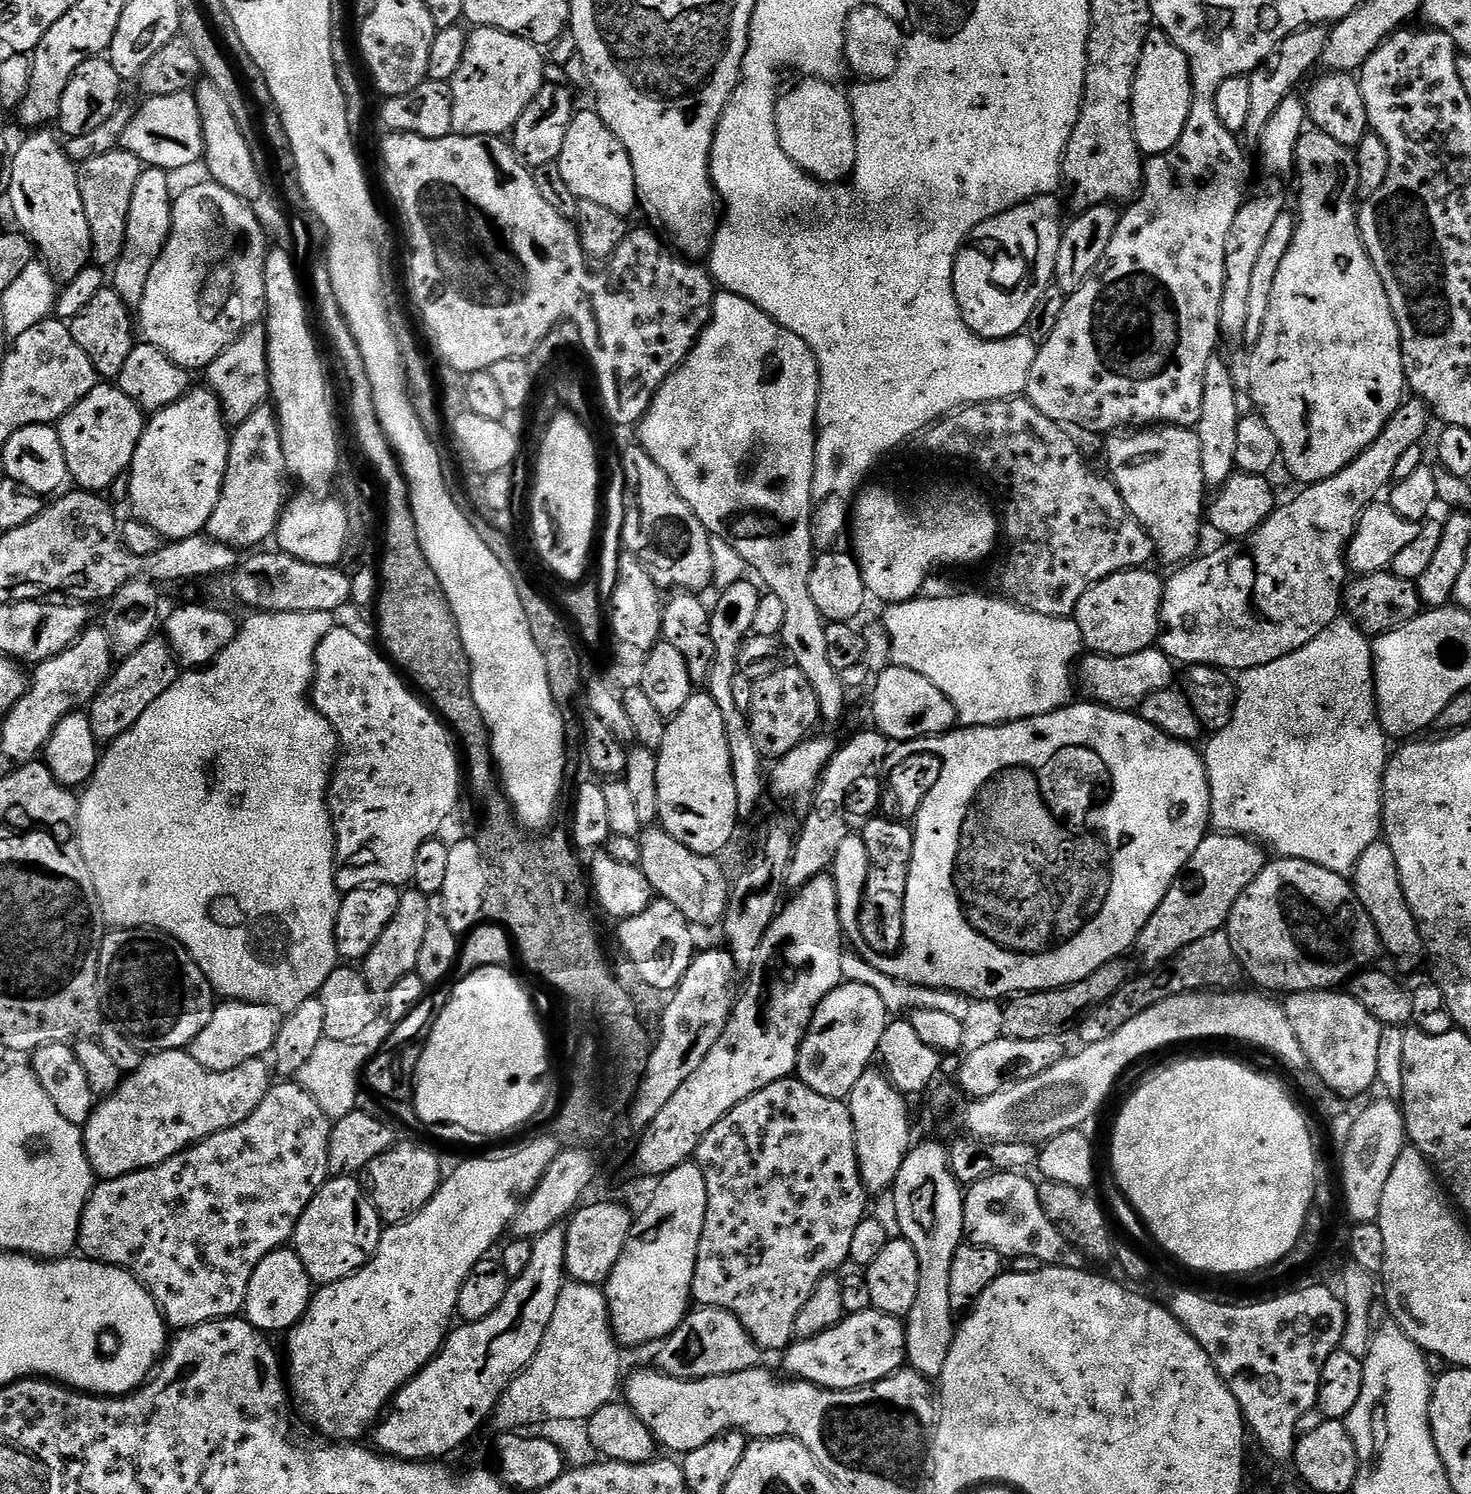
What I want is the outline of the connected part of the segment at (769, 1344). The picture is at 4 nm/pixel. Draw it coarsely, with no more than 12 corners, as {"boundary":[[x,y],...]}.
{"boundary":[[795,1075],[705,1134],[692,1300],[783,1353],[870,1196]]}

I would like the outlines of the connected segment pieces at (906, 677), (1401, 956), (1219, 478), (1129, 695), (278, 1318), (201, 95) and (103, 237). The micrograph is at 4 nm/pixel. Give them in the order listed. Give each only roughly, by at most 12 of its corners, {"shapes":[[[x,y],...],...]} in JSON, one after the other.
{"shapes":[[[897,664],[872,688],[875,731],[889,742],[958,724],[930,678]],[[1376,840],[1350,883],[1404,974],[1426,960],[1394,850]],[[1214,354],[1195,426],[1202,478],[1219,489],[1237,471],[1238,385]],[[1156,646],[1088,654],[1078,680],[1116,712],[1173,687],[1174,661]],[[285,1246],[250,1278],[242,1312],[260,1332],[300,1323],[314,1281]],[[194,89],[211,183],[257,202],[264,176],[226,94]],[[98,154],[76,173],[90,260],[115,265],[128,229],[139,158]]]}

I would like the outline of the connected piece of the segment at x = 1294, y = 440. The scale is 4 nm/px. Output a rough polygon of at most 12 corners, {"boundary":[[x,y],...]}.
{"boundary":[[1308,130],[1247,391],[1307,486],[1406,399],[1355,151]]}

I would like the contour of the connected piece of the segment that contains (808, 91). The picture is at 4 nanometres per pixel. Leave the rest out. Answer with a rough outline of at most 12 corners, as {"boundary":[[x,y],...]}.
{"boundary":[[801,81],[776,106],[780,145],[829,186],[856,167],[849,97]]}

